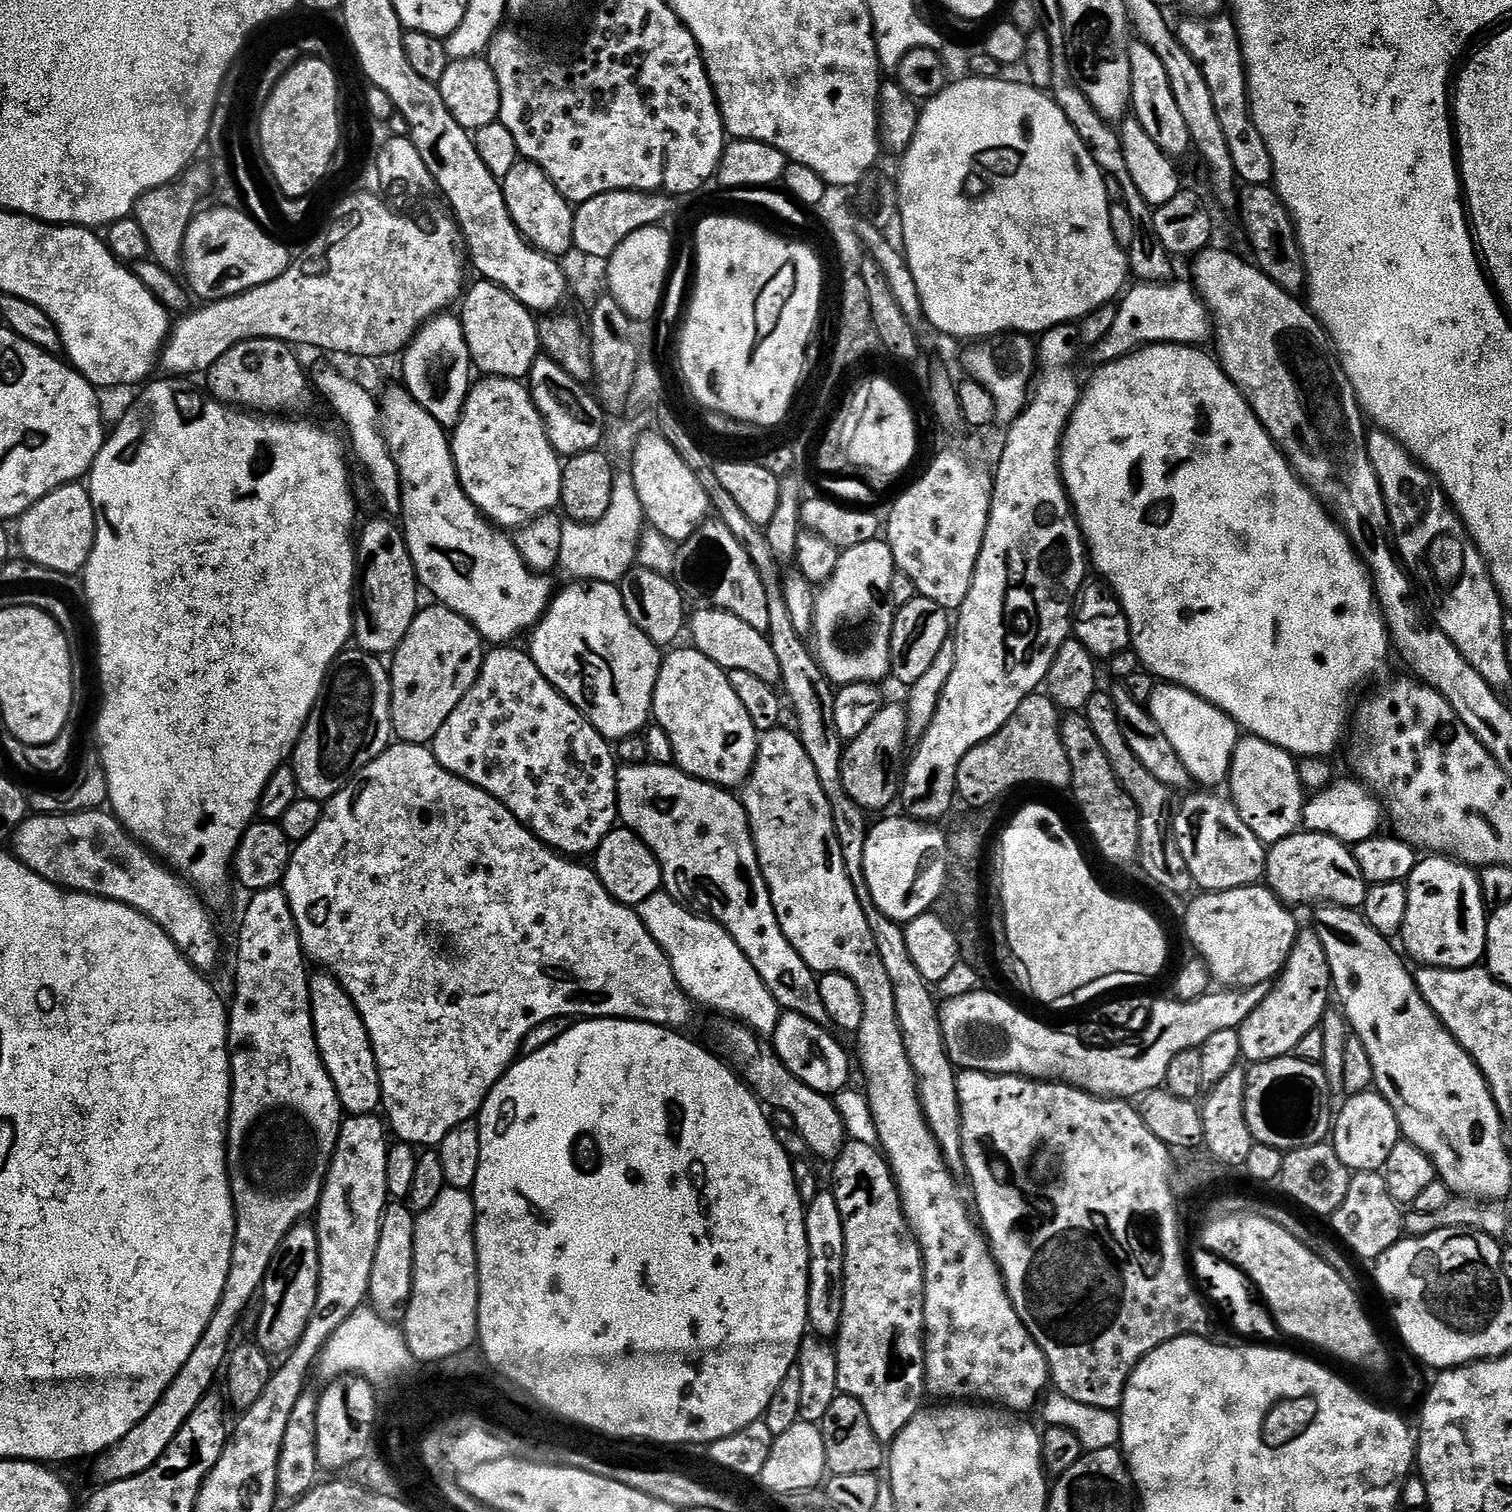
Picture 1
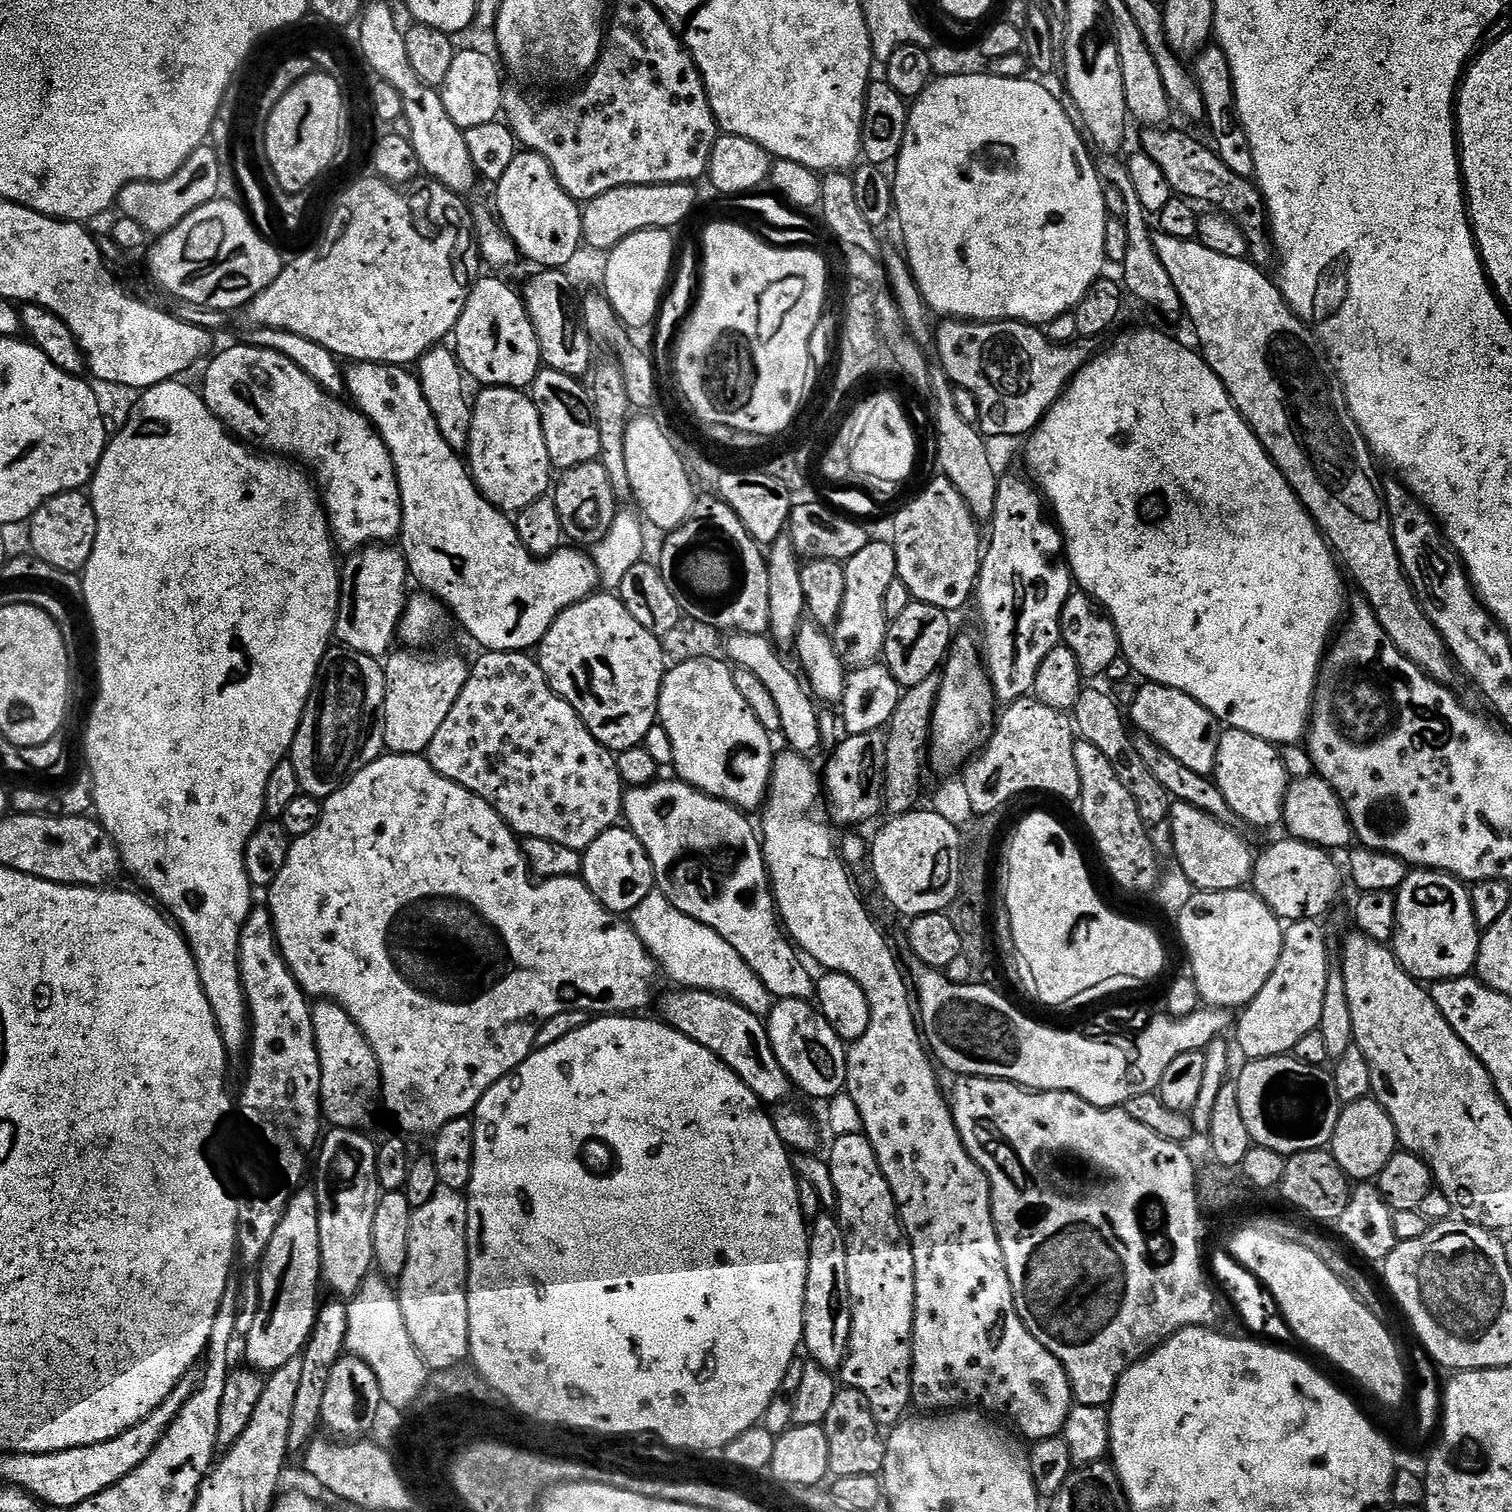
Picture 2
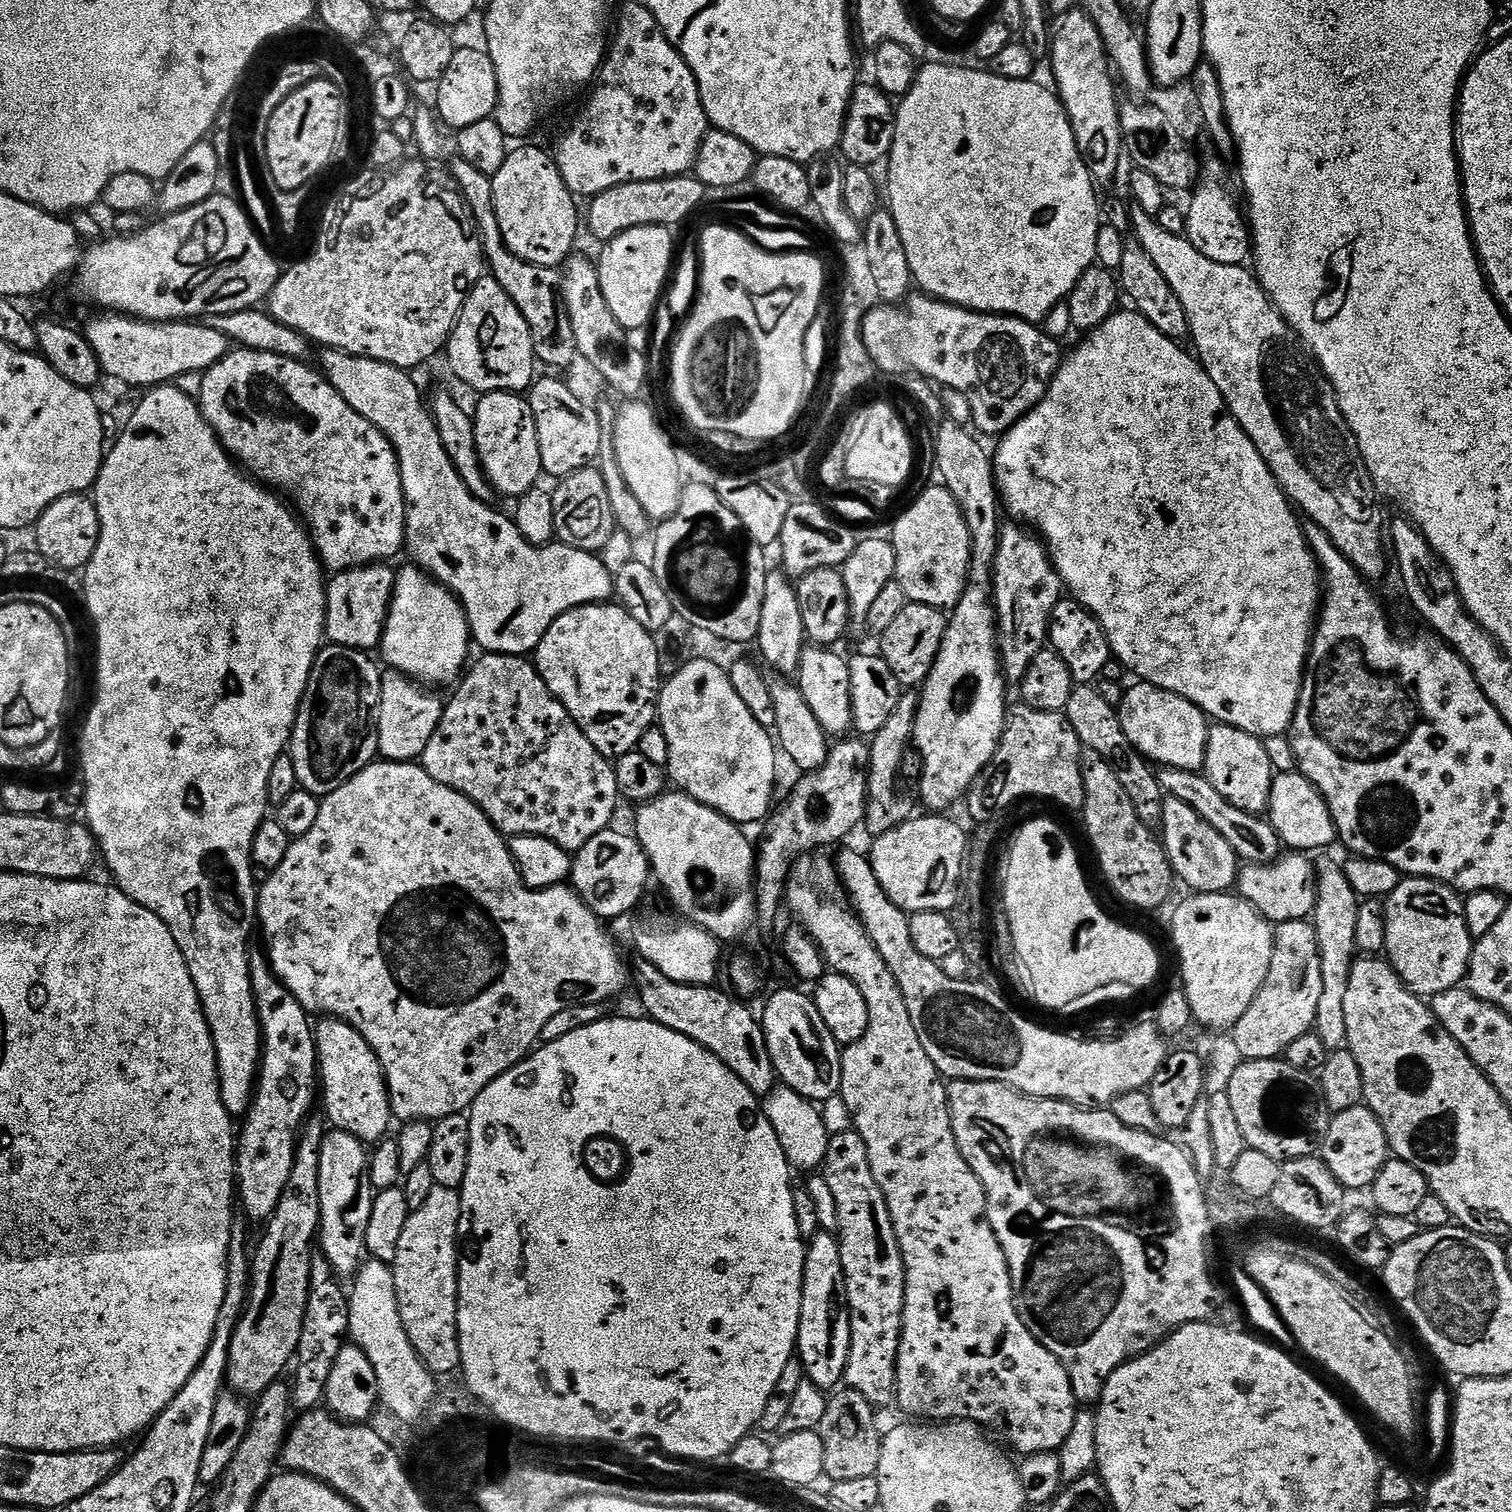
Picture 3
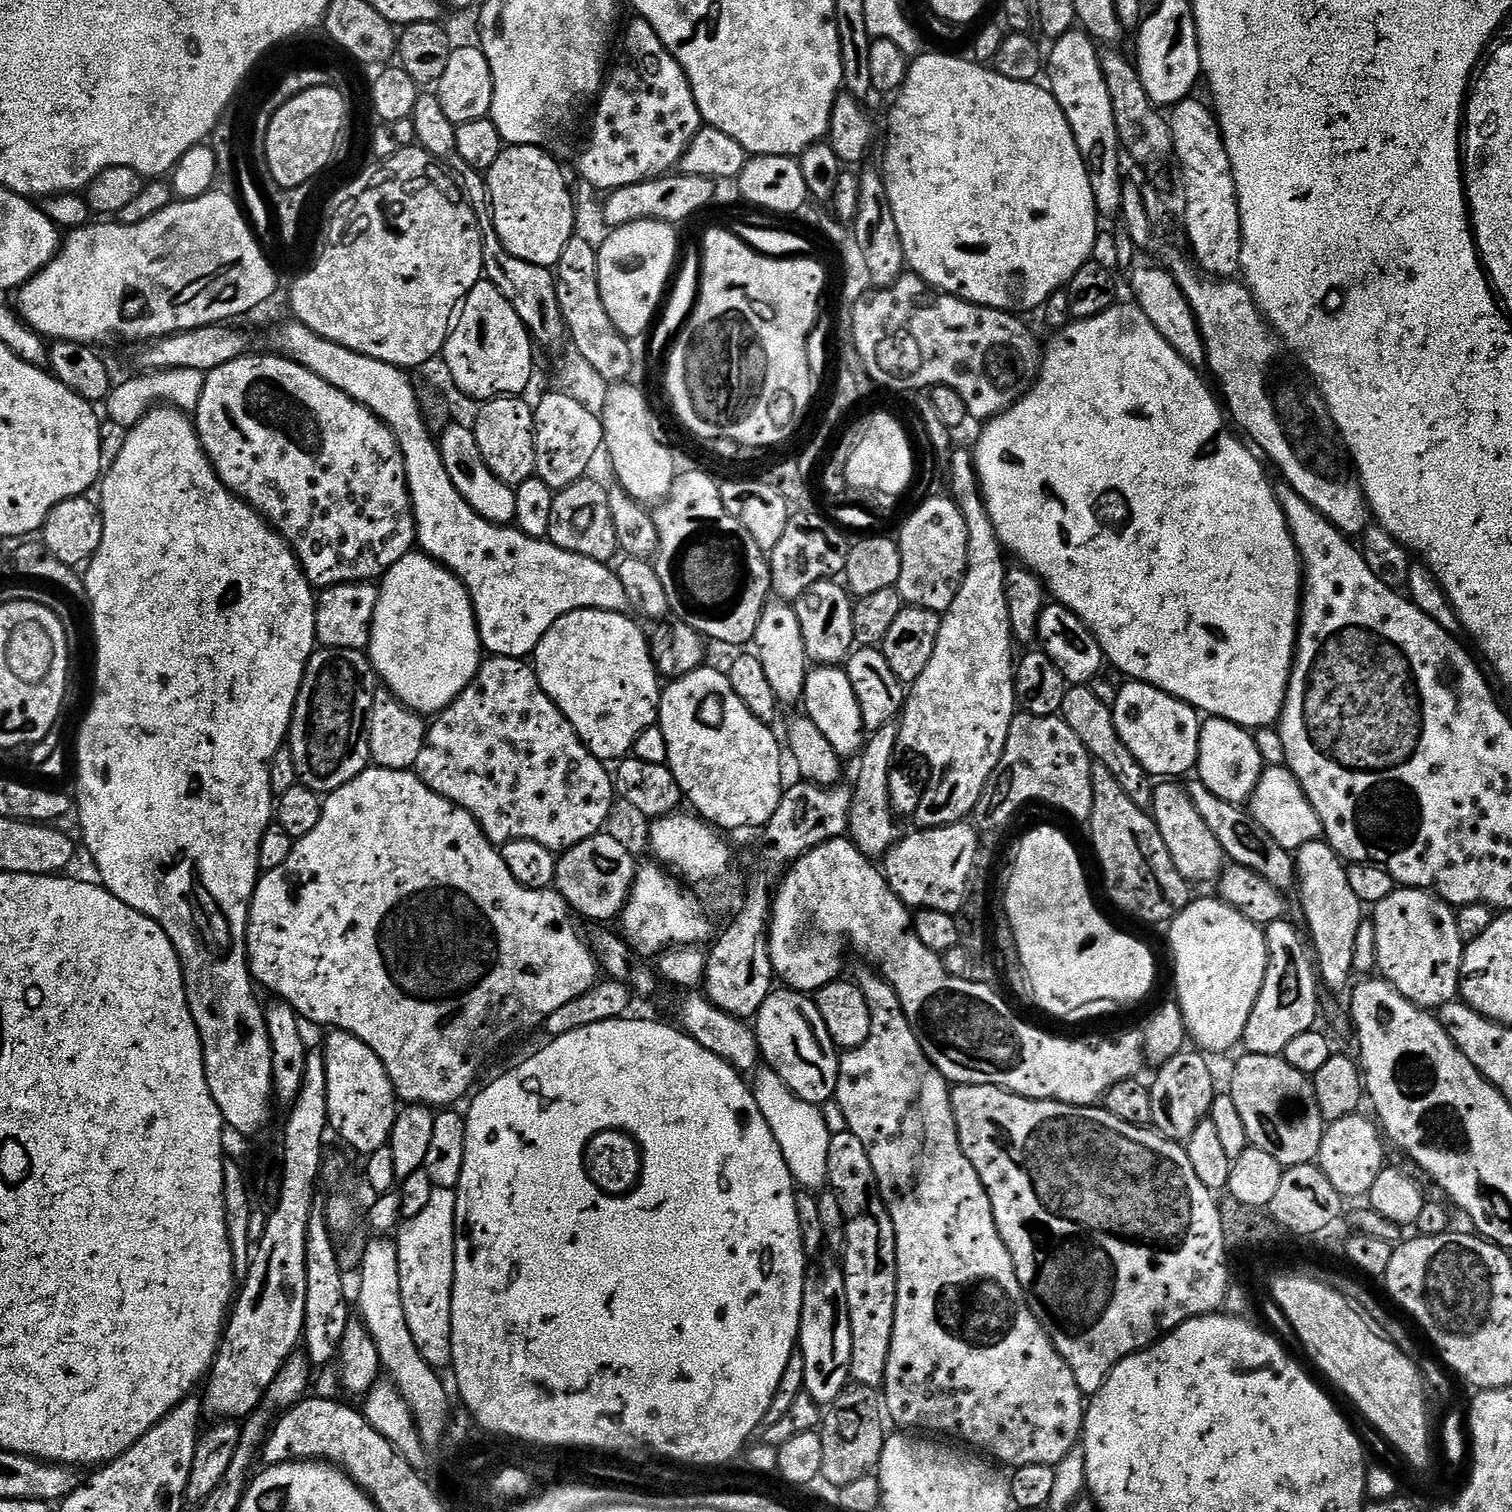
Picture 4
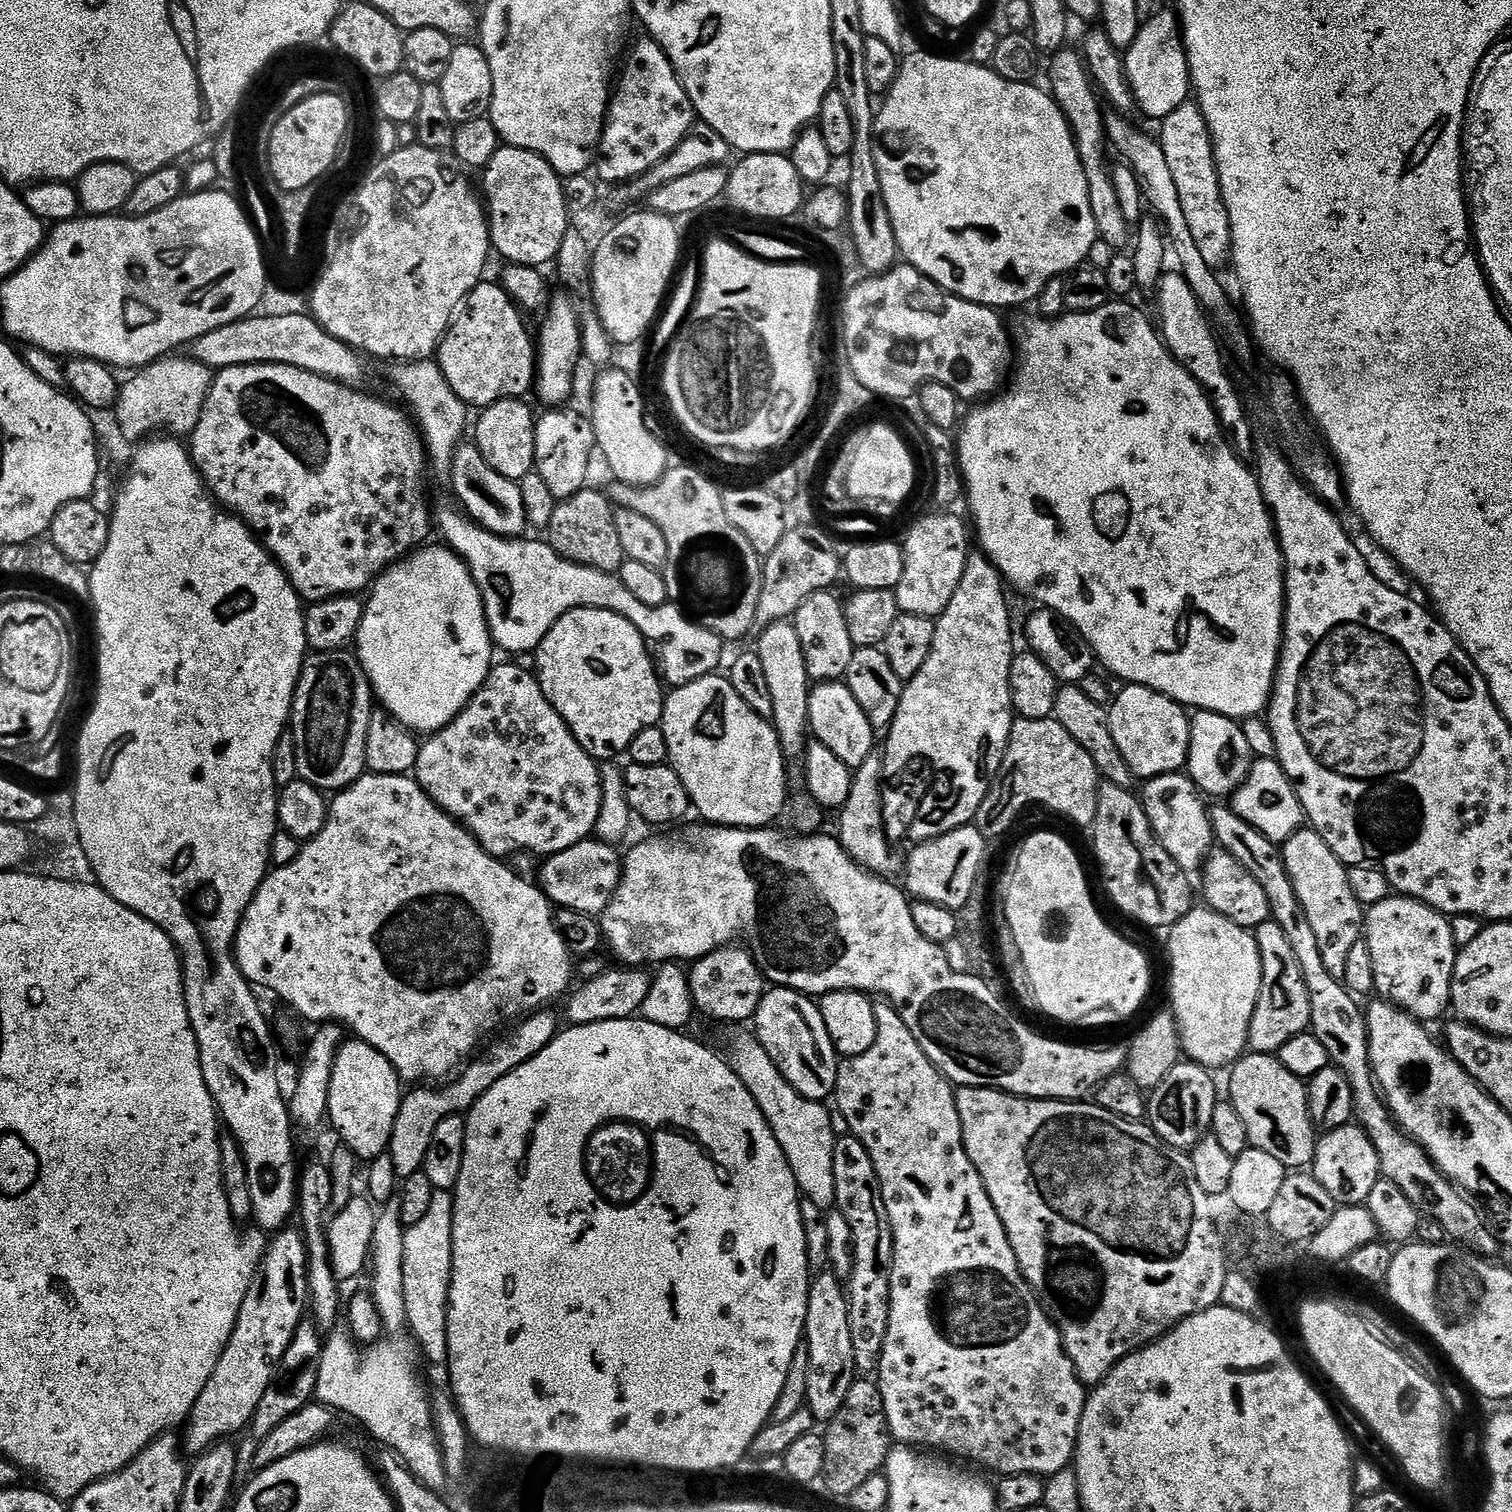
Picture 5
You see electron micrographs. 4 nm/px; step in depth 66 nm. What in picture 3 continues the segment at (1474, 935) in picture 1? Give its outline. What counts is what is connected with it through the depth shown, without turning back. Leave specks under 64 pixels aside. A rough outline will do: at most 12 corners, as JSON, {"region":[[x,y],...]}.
{"region":[[1404,878],[1383,951],[1408,991],[1465,983],[1474,941],[1461,893]]}

